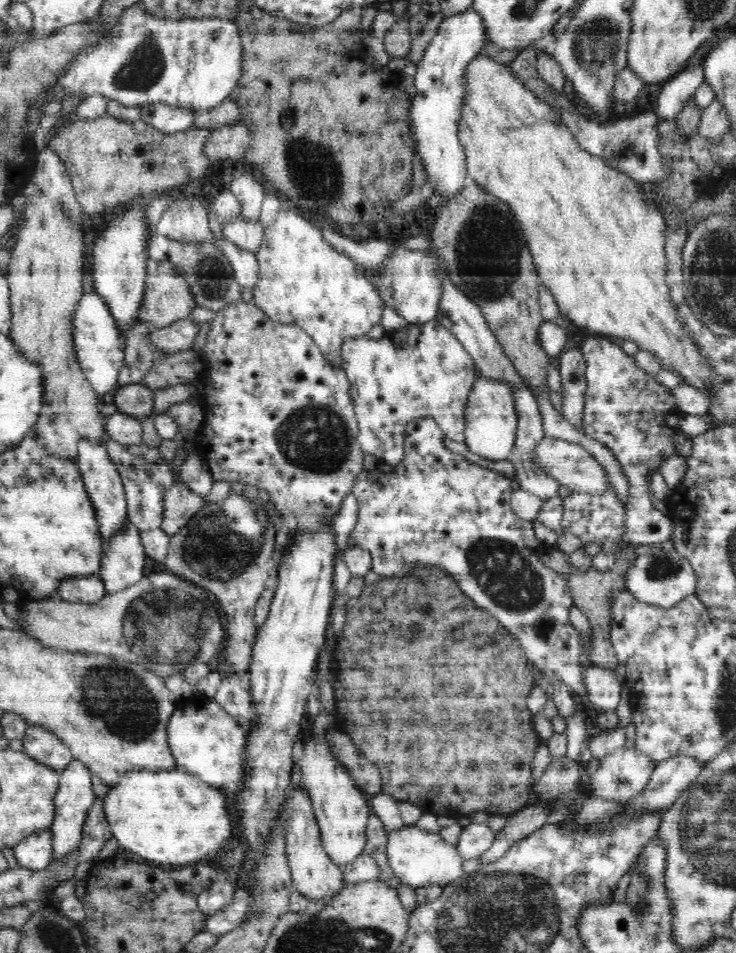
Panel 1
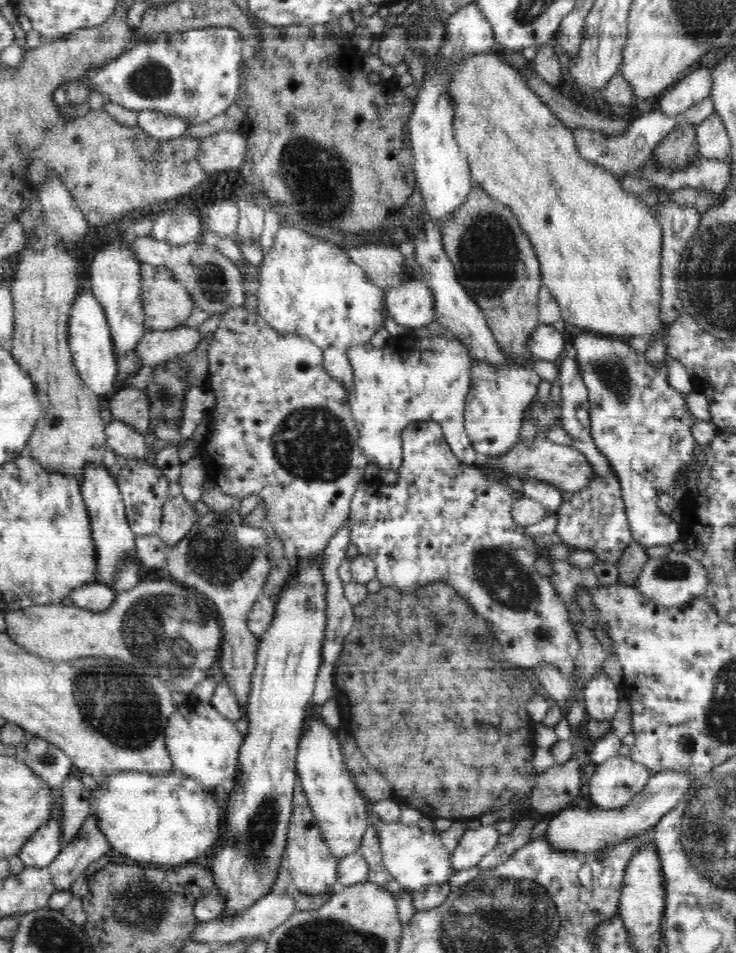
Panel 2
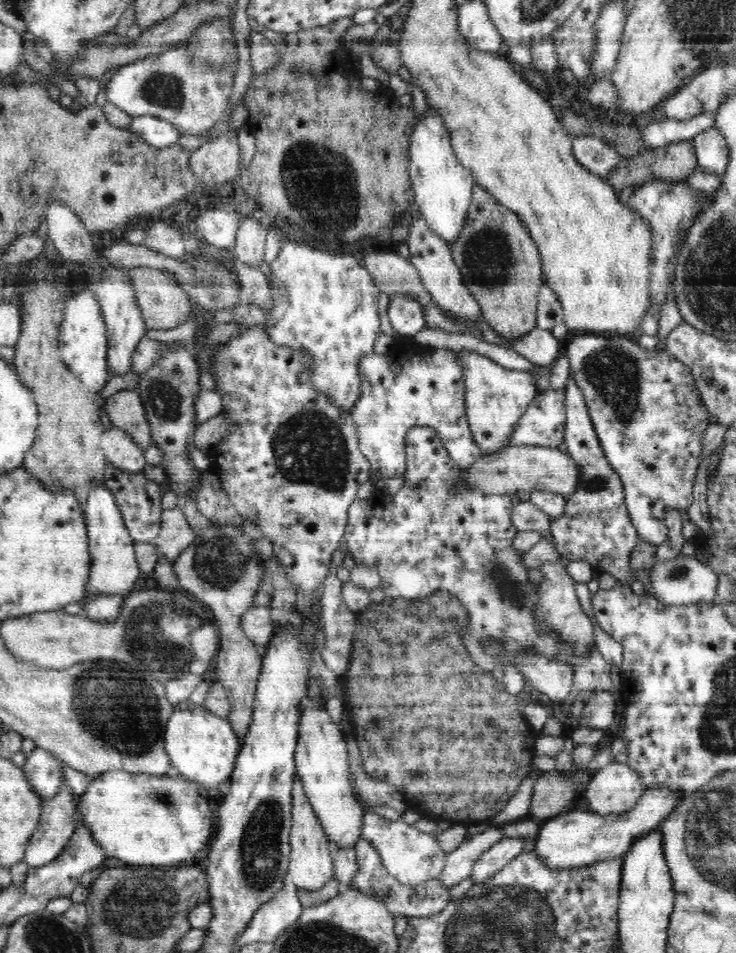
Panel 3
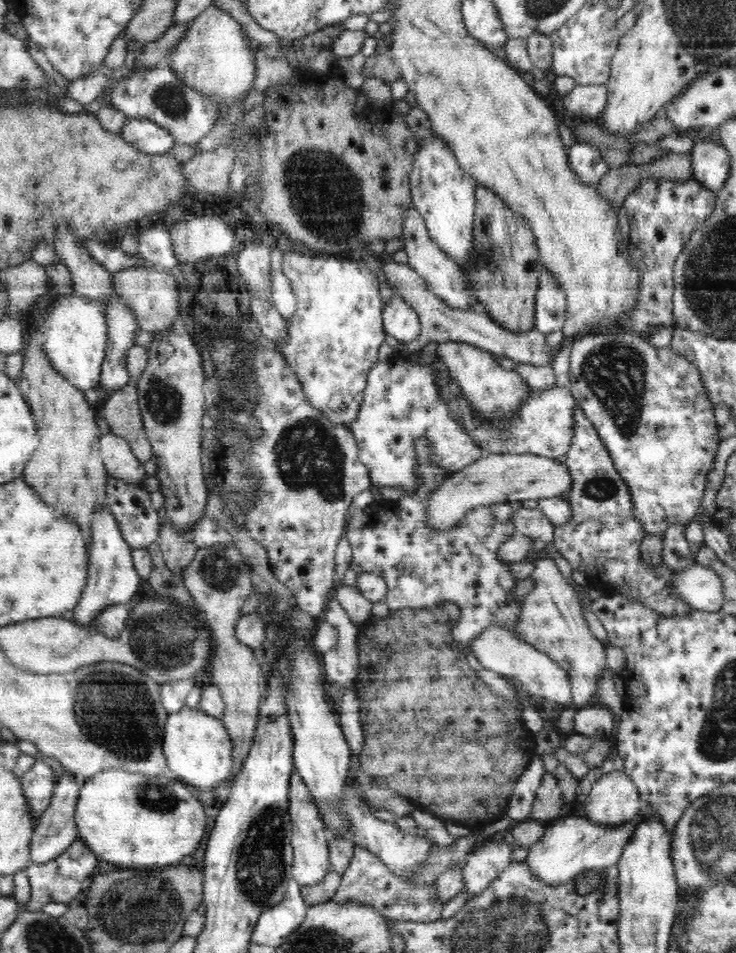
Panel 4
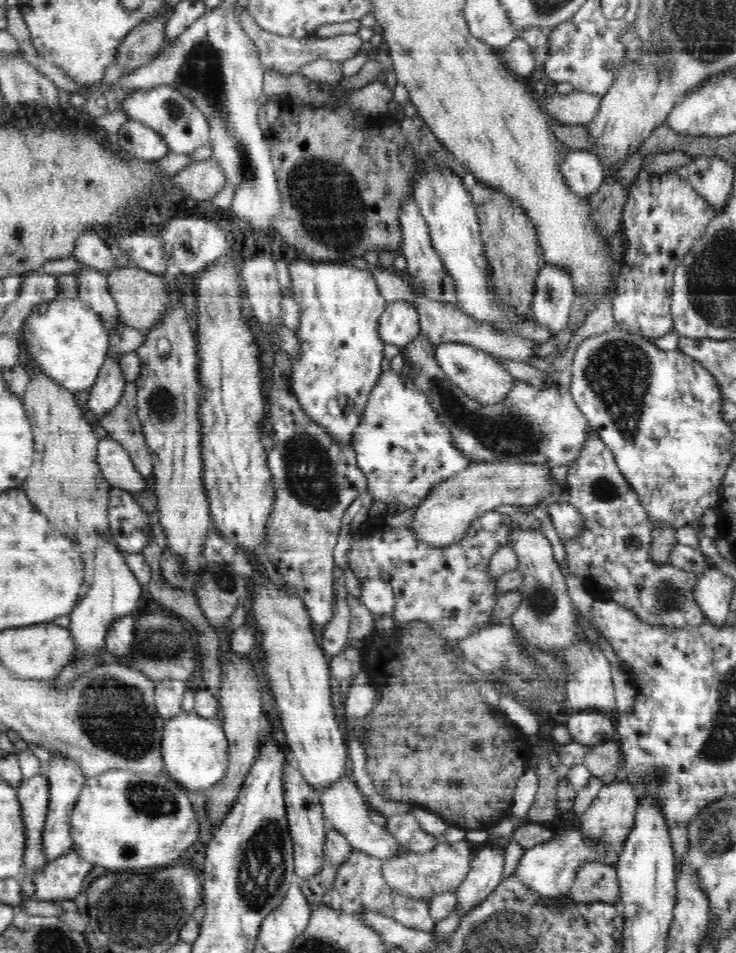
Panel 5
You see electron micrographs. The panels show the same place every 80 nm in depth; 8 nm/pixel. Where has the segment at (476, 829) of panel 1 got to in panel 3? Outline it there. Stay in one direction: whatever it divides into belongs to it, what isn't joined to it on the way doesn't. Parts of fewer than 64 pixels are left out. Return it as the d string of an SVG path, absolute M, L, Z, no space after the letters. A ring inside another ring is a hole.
M490 825L484 833L470 836L458 849L448 853L444 871L439 878L445 889L450 890L468 876L470 877L479 857L504 837L505 835L500 828Z

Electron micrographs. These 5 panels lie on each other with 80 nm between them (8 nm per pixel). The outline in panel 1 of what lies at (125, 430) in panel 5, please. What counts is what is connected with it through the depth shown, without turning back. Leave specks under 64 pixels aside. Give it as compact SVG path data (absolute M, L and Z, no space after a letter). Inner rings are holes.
M144 384L119 387L110 397L117 411L144 422L154 411L155 391Z

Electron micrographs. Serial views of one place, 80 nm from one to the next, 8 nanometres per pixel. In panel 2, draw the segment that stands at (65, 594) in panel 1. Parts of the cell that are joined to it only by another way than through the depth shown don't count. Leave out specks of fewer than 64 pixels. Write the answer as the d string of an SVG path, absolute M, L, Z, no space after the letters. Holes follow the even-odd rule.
M94 579L78 588L72 589L66 598L66 602L82 609L102 612L106 610L117 593L108 585Z

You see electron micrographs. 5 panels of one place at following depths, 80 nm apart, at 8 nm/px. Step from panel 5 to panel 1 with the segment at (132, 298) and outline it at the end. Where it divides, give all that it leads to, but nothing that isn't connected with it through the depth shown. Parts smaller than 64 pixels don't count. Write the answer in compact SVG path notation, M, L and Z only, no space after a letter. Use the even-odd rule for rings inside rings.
M149 258L146 262L146 278L145 295L138 311L138 319L159 329L188 318L192 314L192 310L197 306L194 295L186 279L174 270L174 265L170 261Z

